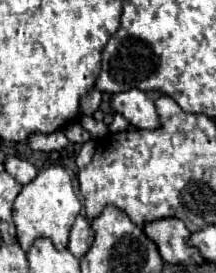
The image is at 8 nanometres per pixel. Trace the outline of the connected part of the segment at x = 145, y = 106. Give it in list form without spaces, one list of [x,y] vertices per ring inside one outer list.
[[[129,89],[111,95],[111,109],[123,115],[137,129],[155,129],[159,127],[157,111],[153,101],[139,89]]]

